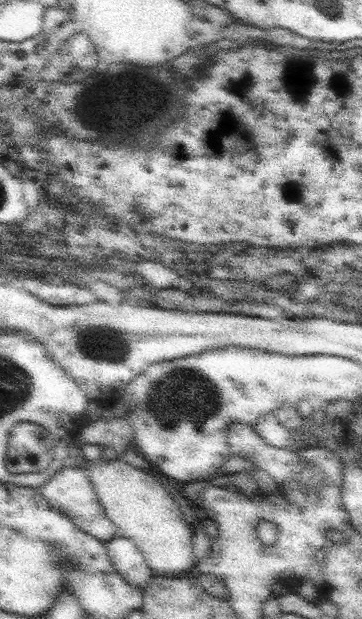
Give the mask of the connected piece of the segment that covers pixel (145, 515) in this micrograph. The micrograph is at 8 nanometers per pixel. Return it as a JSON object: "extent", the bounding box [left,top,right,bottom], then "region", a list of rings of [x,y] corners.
{"extent":[80,457,196,577],"region":[[[122,457],[112,461],[80,461],[80,467],[86,471],[106,517],[114,523],[116,537],[134,541],[154,575],[180,577],[196,567],[196,557],[192,553],[192,531],[176,501],[152,475],[128,465]]]}

